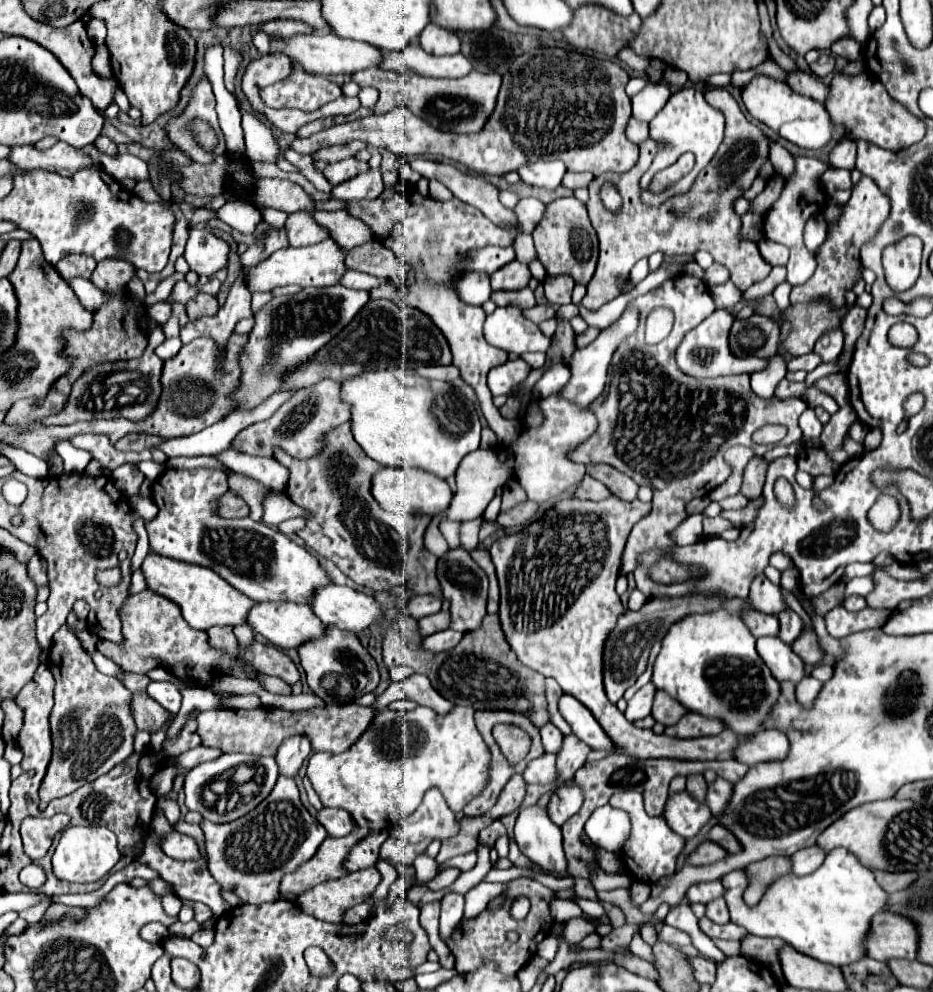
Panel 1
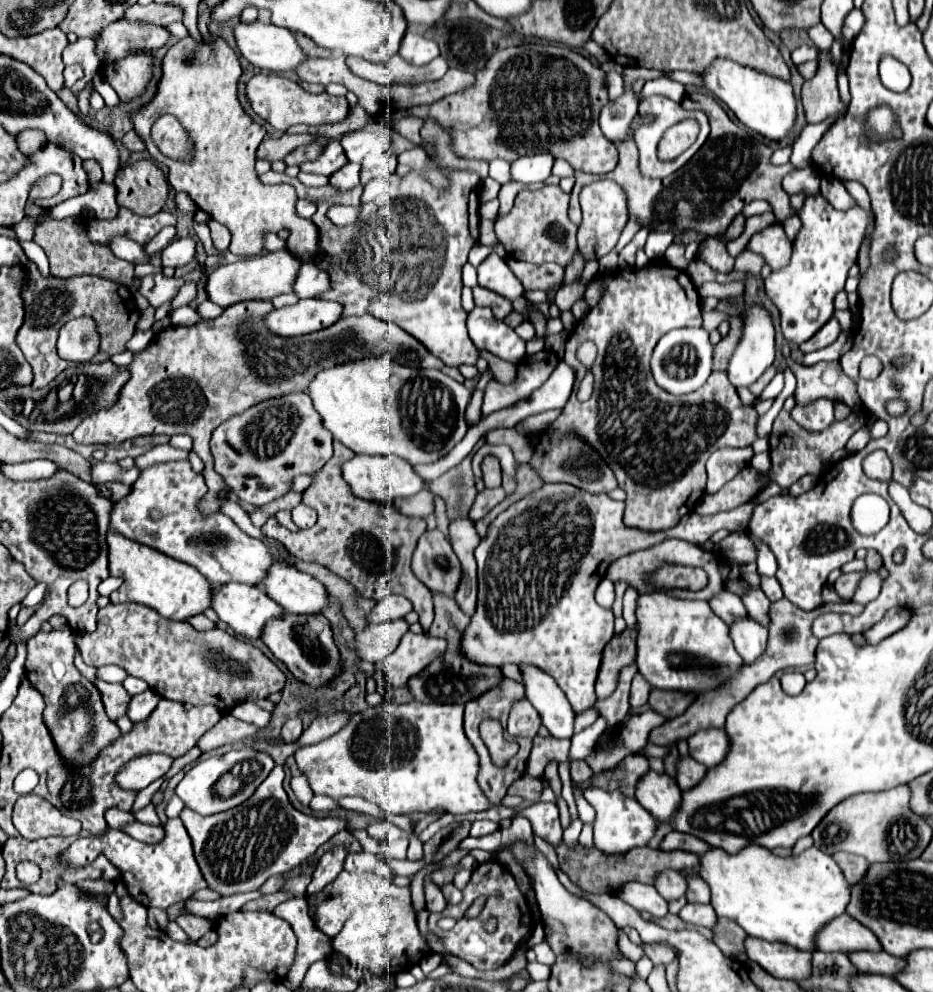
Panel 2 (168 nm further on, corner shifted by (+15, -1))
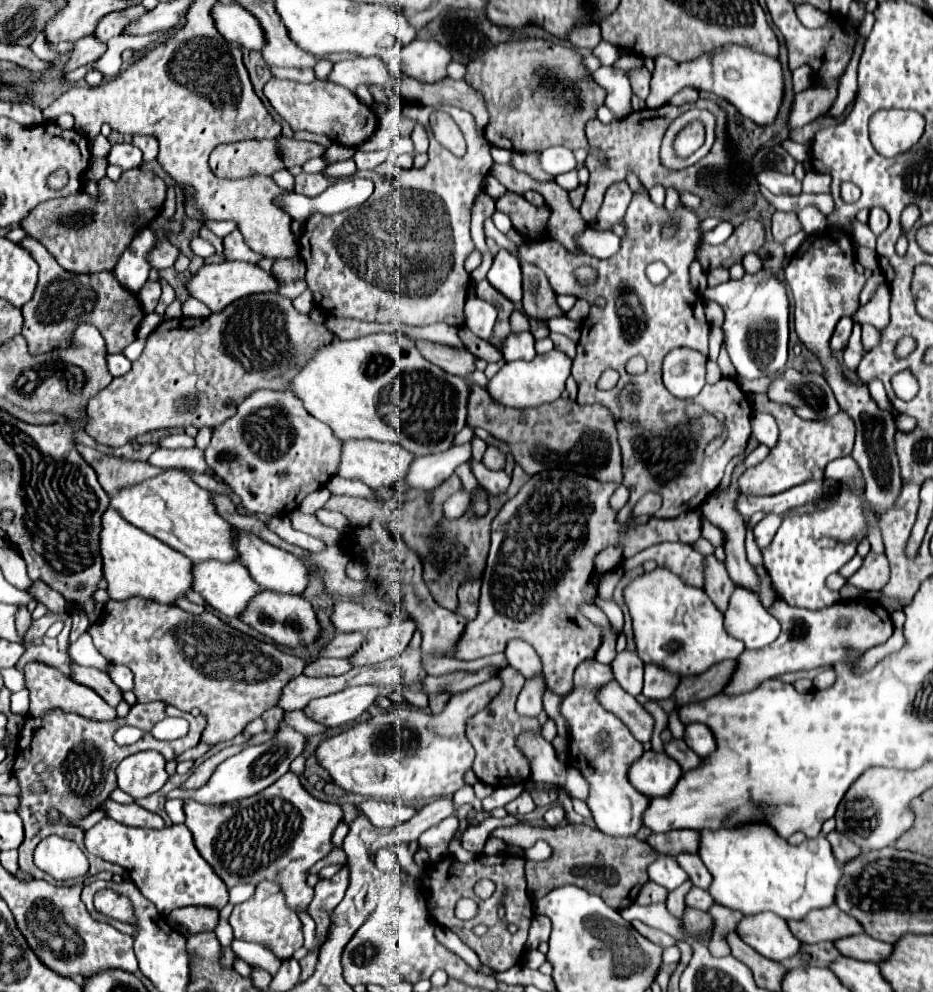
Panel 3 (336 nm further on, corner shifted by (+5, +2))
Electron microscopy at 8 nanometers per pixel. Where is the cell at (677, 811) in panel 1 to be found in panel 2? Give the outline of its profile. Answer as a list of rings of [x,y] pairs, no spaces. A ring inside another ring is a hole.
[[[648,771],[640,777],[640,783],[636,783],[636,801],[640,801],[648,813],[664,823],[674,815],[674,811],[678,811],[682,791],[676,785],[674,777]]]

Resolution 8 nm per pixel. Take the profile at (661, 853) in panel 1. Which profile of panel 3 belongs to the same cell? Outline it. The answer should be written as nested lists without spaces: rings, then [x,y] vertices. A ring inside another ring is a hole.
[[[597,660],[582,662],[574,673],[574,690],[562,702],[562,714],[570,722],[570,760],[576,760],[576,768],[580,768],[590,784],[590,798],[586,804],[594,814],[598,830],[602,830],[606,836],[628,838],[642,828],[642,816],[650,800],[628,780],[630,764],[640,760],[644,754],[642,744],[632,736],[630,728],[618,720],[618,716],[602,708],[598,702],[598,690],[613,679],[610,664]]]

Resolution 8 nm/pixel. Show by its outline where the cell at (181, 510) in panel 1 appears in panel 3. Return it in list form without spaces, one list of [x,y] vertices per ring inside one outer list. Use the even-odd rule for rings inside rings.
[[[168,468],[162,474],[148,478],[146,482],[124,488],[110,496],[110,506],[124,516],[130,524],[158,538],[170,548],[188,556],[194,564],[206,560],[238,562],[234,526],[218,516],[210,490],[200,488],[192,476],[180,468]]]

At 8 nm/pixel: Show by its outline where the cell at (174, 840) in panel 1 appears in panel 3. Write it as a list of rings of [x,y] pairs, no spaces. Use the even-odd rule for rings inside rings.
[[[104,800],[102,806],[106,808],[106,816],[110,816],[116,822],[122,822],[126,826],[140,826],[140,828],[152,828],[152,830],[166,828],[164,820],[158,814],[154,814],[138,804],[126,806],[126,804],[118,804],[114,800]]]

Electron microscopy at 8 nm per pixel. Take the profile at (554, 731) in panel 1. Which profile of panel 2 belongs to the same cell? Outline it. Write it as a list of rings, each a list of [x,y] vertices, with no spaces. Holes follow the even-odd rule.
[[[520,699],[520,701],[512,703],[510,717],[508,717],[508,727],[506,727],[510,735],[536,737],[540,725],[542,723],[540,723],[540,717],[538,717],[536,709],[526,699]]]

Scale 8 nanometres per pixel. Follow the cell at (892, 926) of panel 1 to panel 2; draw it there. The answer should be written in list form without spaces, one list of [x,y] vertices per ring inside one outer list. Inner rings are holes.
[[[846,913],[826,923],[818,931],[814,943],[818,951],[882,951],[876,935],[872,935],[872,931],[856,923],[856,919]]]

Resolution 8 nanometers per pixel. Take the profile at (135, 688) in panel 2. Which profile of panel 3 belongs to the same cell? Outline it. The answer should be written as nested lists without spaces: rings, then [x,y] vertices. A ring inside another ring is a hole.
[[[114,664],[114,666],[110,668],[110,678],[112,678],[114,684],[118,684],[124,692],[134,690],[134,674],[132,674],[126,666]]]

